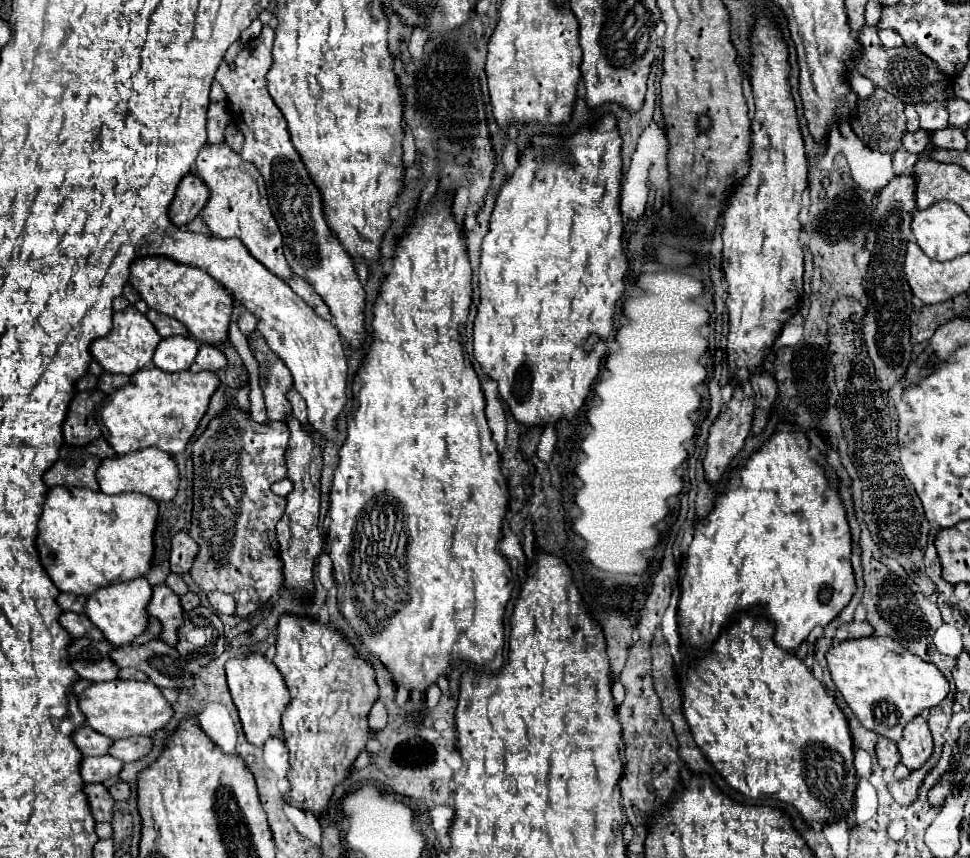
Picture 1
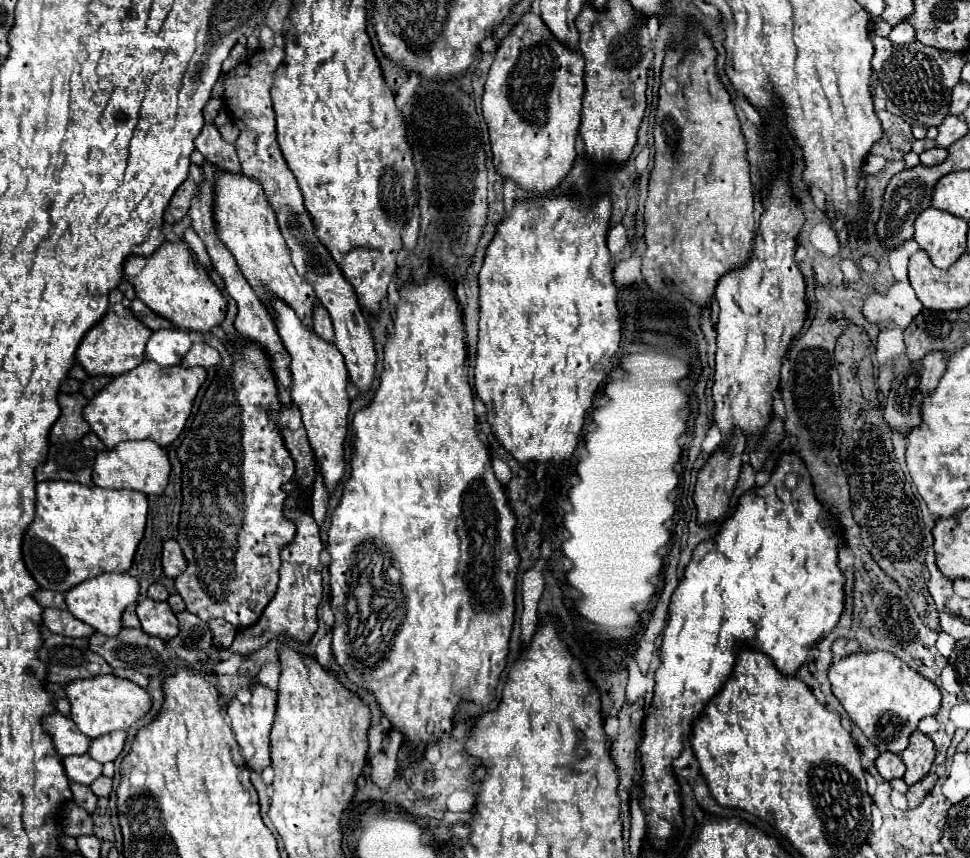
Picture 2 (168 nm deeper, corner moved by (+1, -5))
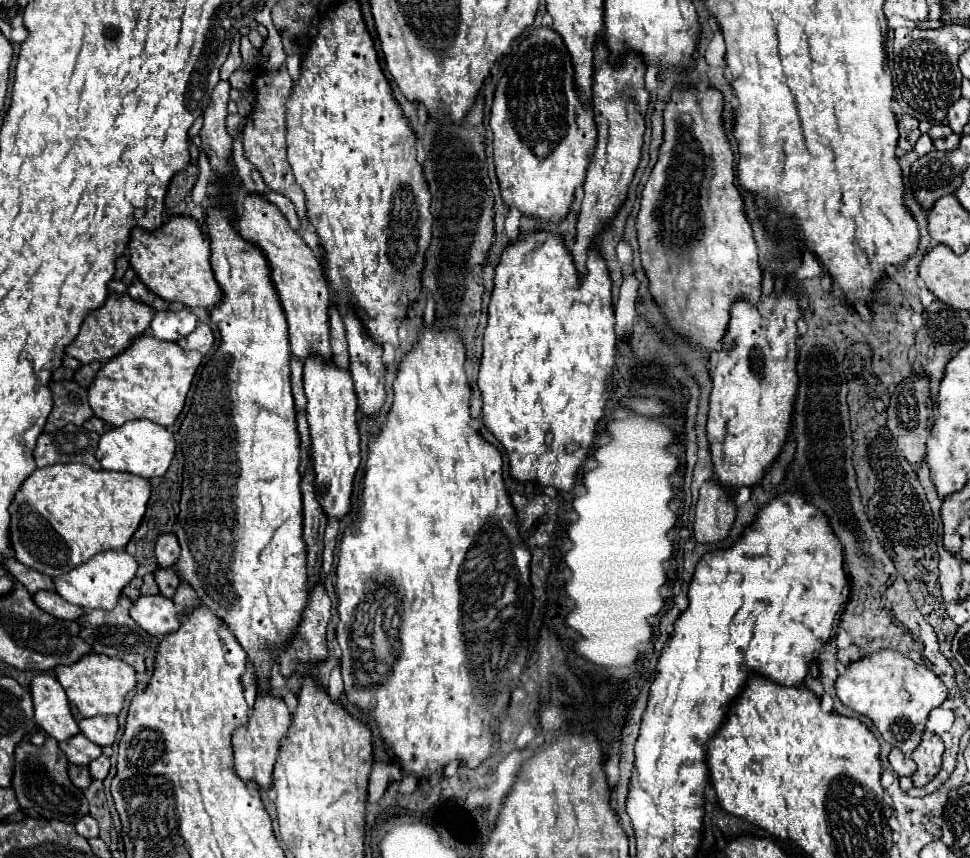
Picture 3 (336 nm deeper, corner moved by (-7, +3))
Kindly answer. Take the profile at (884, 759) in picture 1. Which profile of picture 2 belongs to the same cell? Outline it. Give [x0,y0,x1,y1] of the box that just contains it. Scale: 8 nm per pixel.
[876,751,906,781]

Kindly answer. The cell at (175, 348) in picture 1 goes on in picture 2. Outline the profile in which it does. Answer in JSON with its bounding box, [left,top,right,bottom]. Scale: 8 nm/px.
[146,329,192,367]

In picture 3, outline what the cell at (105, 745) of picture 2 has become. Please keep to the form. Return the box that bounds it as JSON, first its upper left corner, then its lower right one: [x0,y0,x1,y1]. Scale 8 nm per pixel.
[78,715,118,745]

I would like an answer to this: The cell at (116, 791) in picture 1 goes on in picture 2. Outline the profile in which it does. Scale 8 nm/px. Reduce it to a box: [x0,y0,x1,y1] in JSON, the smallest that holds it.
[90,777,112,797]

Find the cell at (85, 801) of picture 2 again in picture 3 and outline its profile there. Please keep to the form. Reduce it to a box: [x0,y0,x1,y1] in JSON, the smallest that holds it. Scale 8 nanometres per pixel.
[68,765,92,789]

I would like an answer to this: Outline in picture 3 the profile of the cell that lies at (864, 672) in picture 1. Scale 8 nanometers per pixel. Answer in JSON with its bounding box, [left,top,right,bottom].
[836,649,948,753]

